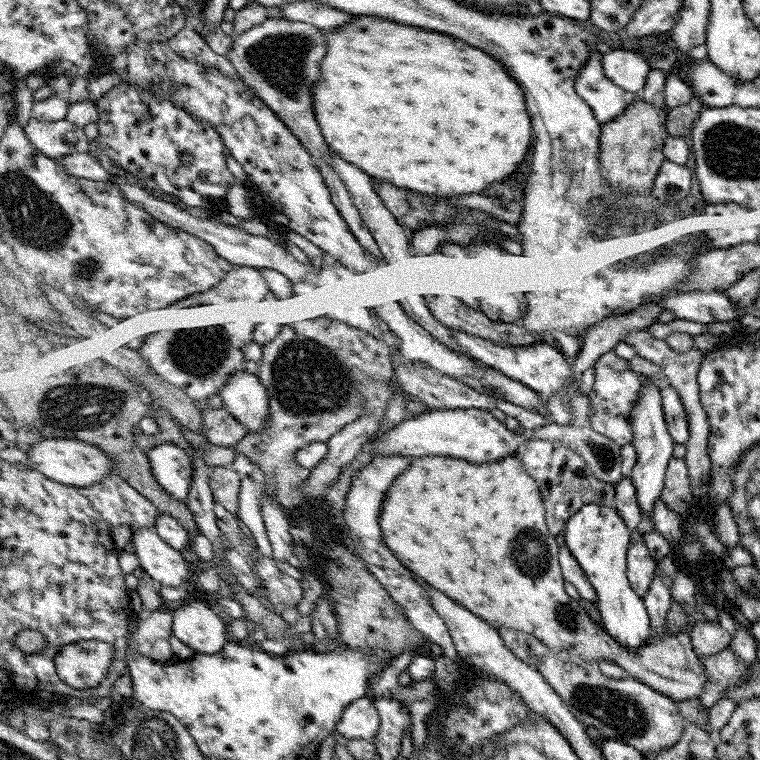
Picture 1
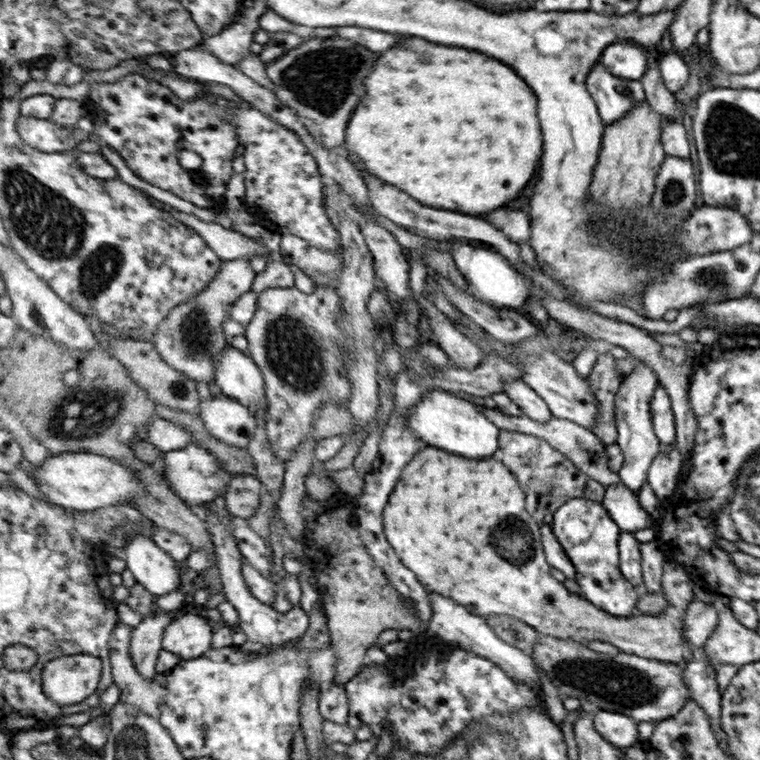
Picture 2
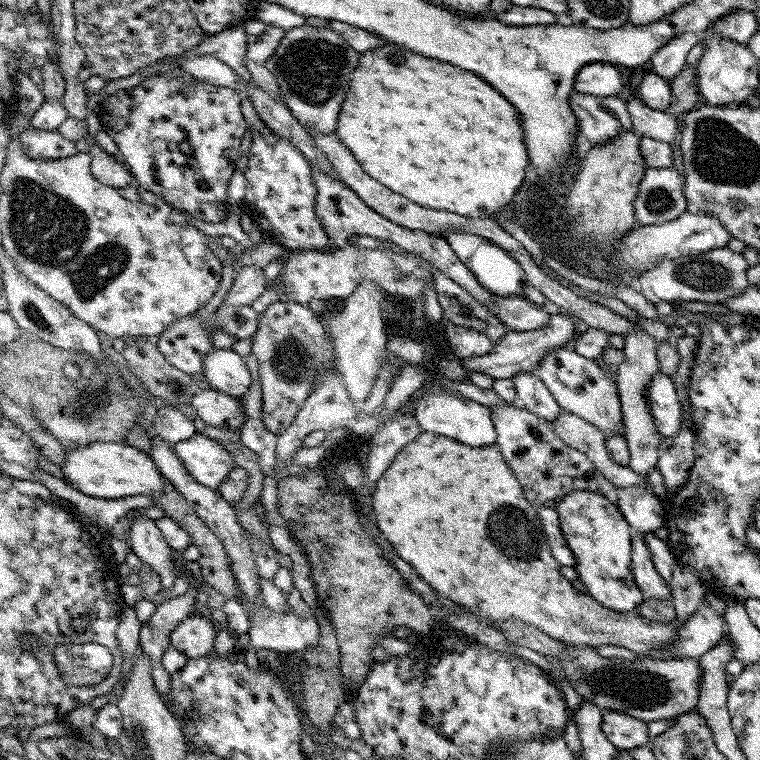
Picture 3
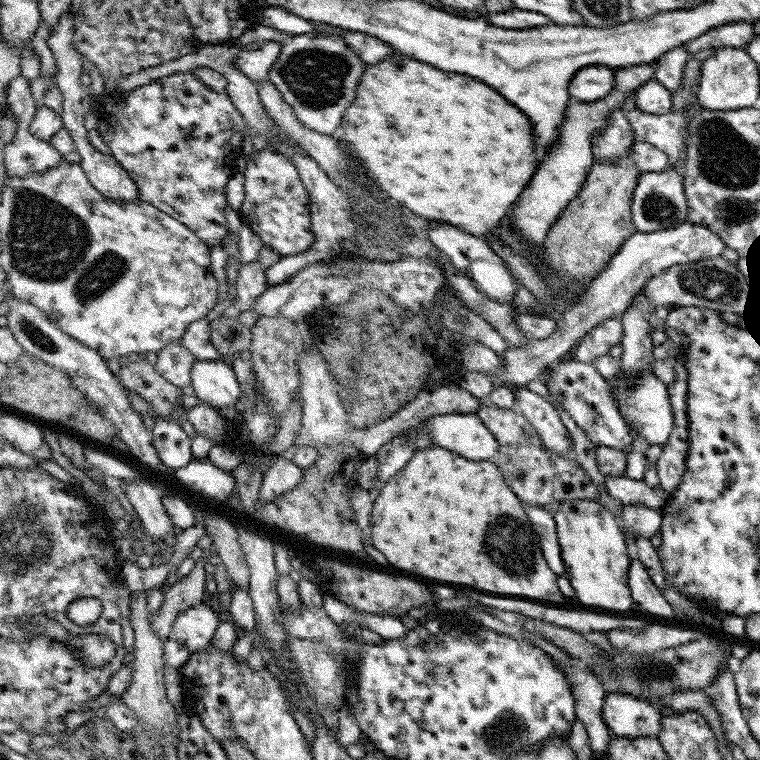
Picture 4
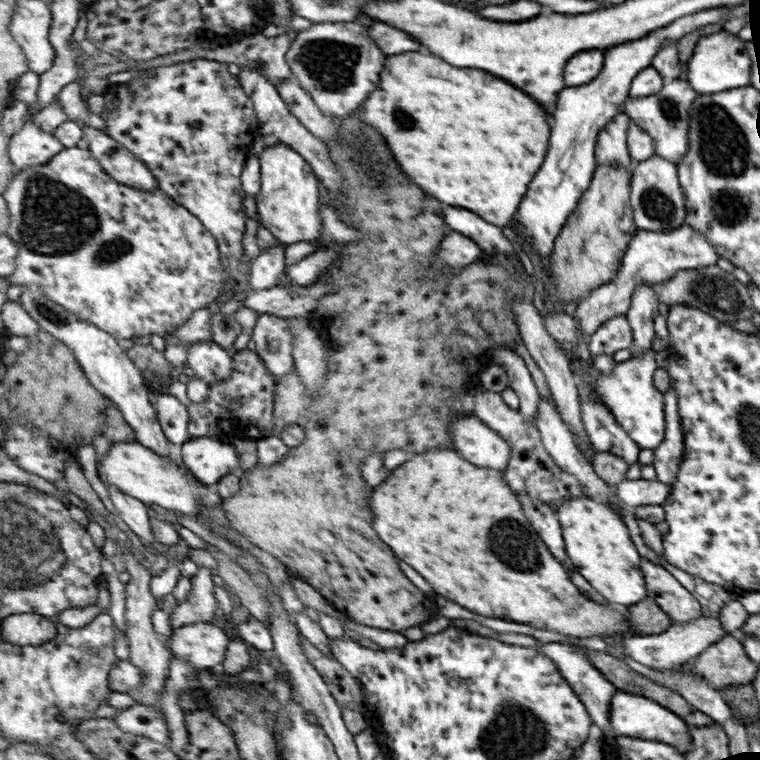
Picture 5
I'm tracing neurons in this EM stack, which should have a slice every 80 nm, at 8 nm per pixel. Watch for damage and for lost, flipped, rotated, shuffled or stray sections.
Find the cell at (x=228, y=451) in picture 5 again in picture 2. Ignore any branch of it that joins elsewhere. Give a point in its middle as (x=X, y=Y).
(x=193, y=472)

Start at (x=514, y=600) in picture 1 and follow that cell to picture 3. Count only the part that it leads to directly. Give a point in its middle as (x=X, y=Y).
(x=456, y=513)

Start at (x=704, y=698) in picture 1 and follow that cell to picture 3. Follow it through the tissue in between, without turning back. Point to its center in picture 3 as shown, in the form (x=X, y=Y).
(x=750, y=645)

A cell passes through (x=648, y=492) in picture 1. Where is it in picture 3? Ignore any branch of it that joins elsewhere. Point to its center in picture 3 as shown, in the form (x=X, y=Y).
(x=641, y=364)

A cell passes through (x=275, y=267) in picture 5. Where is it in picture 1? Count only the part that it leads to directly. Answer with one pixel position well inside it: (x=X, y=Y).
(x=201, y=351)

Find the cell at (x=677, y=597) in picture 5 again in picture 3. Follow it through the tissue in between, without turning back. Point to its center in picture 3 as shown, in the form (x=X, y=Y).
(x=644, y=571)

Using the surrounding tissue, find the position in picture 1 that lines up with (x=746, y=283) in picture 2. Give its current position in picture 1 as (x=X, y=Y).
(x=743, y=280)

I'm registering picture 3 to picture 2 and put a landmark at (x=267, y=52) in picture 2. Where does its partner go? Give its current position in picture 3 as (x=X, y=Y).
(x=259, y=42)

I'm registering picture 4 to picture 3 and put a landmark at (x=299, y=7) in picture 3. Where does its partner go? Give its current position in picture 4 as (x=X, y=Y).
(x=297, y=13)

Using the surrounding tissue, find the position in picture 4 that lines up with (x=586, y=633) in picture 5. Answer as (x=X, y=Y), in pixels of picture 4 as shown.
(x=580, y=623)

